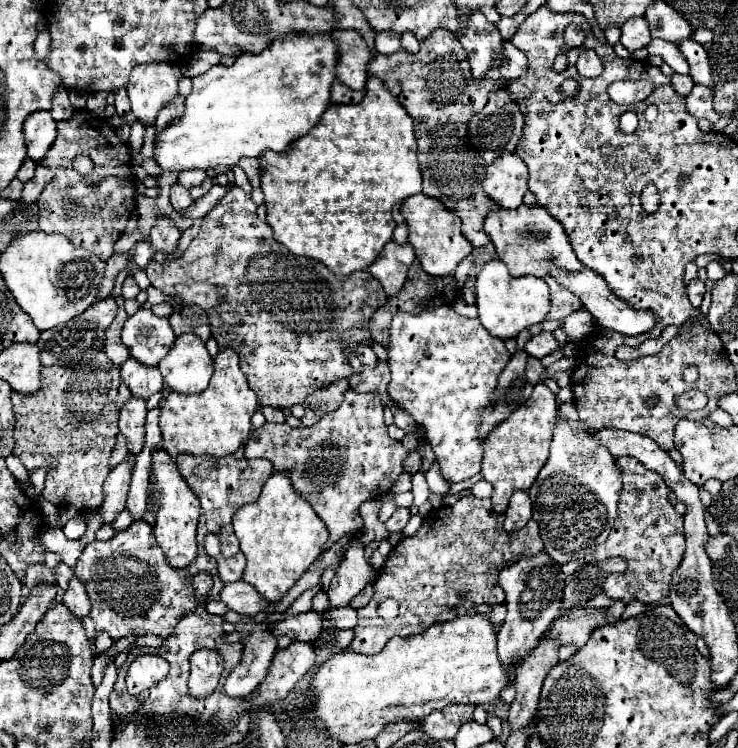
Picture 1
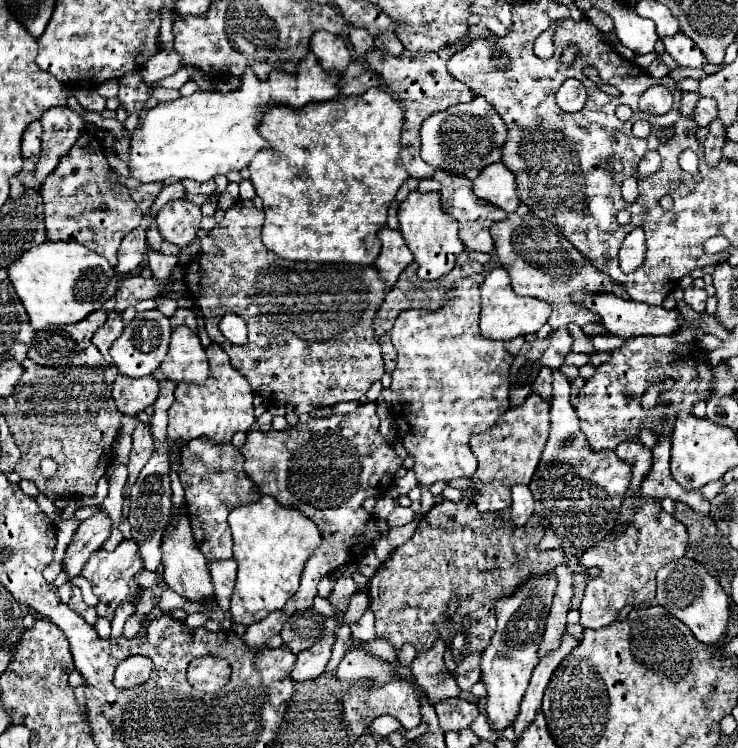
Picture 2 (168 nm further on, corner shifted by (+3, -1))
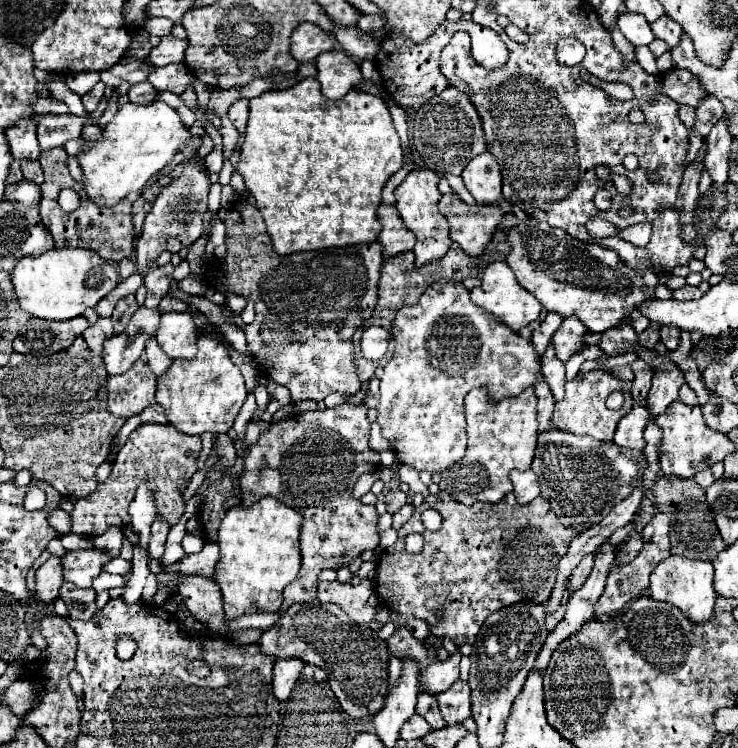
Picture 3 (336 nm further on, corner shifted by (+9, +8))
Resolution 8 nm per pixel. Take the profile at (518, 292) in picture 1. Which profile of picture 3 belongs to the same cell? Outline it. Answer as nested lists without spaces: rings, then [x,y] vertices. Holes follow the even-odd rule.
[[[496,261],[496,263],[490,263],[484,271],[484,277],[482,277],[482,285],[480,287],[474,287],[470,291],[470,299],[484,307],[488,313],[492,313],[498,321],[506,323],[512,331],[520,331],[522,327],[526,327],[530,321],[538,319],[540,311],[542,311],[542,303],[530,295],[524,287],[518,285],[514,273],[510,271],[510,267],[504,263],[504,261]]]

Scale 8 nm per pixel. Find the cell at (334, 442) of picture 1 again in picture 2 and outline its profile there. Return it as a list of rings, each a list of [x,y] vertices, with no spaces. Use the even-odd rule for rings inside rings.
[[[368,402],[350,414],[312,418],[280,432],[254,430],[246,434],[246,442],[240,448],[240,454],[244,456],[244,472],[258,486],[260,494],[268,494],[282,506],[300,510],[314,520],[322,534],[322,544],[306,562],[298,592],[282,610],[272,612],[272,616],[246,628],[242,640],[250,648],[264,646],[272,634],[280,632],[286,618],[294,612],[310,610],[316,598],[318,580],[344,564],[358,562],[360,554],[380,536],[380,528],[374,526],[374,516],[360,512],[360,504],[370,496],[380,496],[392,484],[394,472],[402,466],[402,458],[398,458],[394,448],[386,444],[378,426],[376,404]]]

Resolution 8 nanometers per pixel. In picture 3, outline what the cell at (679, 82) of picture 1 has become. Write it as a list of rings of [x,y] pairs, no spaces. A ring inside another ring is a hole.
[[[680,105],[678,117],[680,117],[680,121],[682,121],[688,129],[692,129],[692,125],[694,125],[694,115],[696,115],[696,109],[694,109],[694,107],[690,107],[690,105]]]

